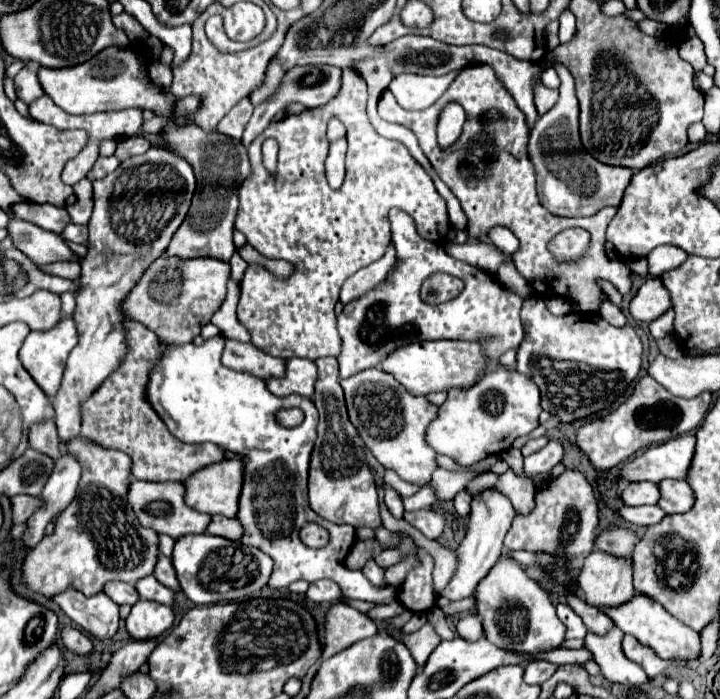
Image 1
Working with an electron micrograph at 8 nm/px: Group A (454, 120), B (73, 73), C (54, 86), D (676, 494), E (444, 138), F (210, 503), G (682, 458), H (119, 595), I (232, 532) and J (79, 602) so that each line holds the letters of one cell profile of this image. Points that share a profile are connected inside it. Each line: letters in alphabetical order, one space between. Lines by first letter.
A E
B C
D
F
G
H
I
J

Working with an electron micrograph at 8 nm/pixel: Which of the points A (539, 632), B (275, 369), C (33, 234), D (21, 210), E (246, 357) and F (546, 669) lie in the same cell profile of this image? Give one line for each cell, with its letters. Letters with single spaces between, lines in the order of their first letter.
A
B E
C
D
F

